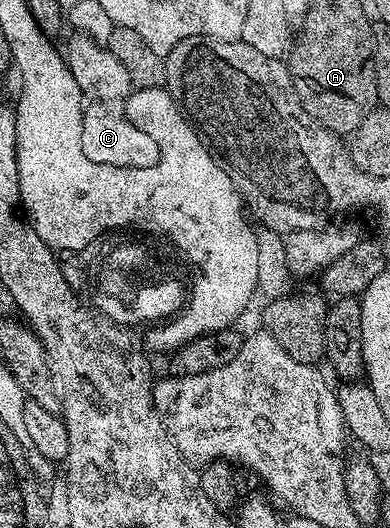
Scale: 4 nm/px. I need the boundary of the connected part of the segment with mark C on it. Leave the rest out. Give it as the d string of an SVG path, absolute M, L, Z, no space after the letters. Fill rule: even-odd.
M72 34L65 46L65 58L77 85L83 91L83 124L81 149L89 161L114 167L151 167L159 162L158 150L149 148L149 140L129 121L127 98L133 84L125 65L111 52L110 46L101 44L87 35Z

